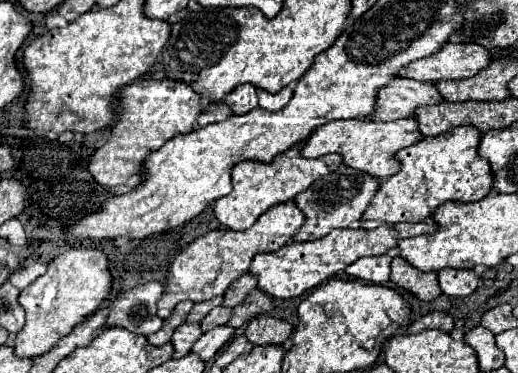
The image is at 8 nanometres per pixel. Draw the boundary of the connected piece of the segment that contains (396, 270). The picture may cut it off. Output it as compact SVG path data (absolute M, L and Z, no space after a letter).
M402 257L392 259L390 281L394 281L398 287L412 291L422 301L432 301L440 295L438 273L436 271L420 271Z

